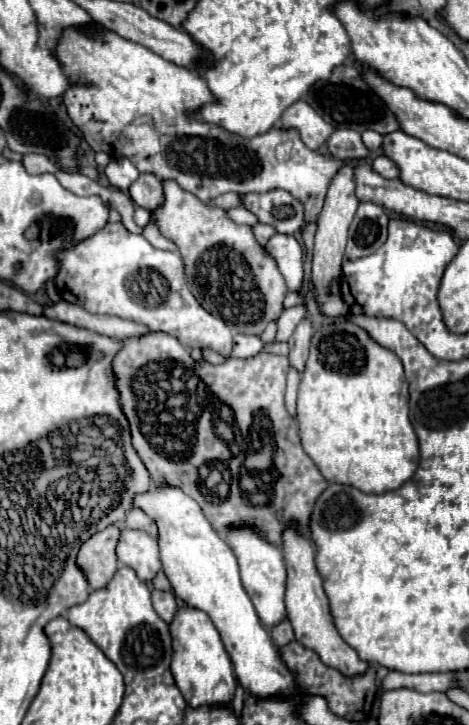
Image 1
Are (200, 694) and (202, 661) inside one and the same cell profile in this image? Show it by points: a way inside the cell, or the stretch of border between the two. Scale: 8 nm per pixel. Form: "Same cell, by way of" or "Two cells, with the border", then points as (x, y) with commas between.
Same cell, by way of (201, 683), (211, 670)

